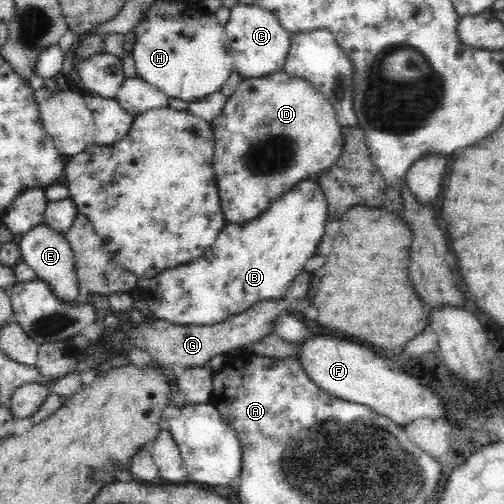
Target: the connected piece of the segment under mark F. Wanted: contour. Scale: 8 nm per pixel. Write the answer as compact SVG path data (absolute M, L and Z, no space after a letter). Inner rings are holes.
M310 336L298 343L299 353L296 359L301 370L318 388L329 395L370 407L374 412L380 412L382 416L390 418L398 426L418 418L443 420L447 409L432 387L418 378L388 367L383 358L372 354L370 348L332 336Z

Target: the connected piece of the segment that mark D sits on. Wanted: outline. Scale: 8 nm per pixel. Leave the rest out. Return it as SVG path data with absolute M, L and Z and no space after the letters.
M282 70L265 77L248 77L236 85L220 114L209 123L215 140L212 163L226 225L243 225L258 219L274 200L296 187L296 184L316 179L328 171L343 152L342 126L325 95L317 91L312 83Z

